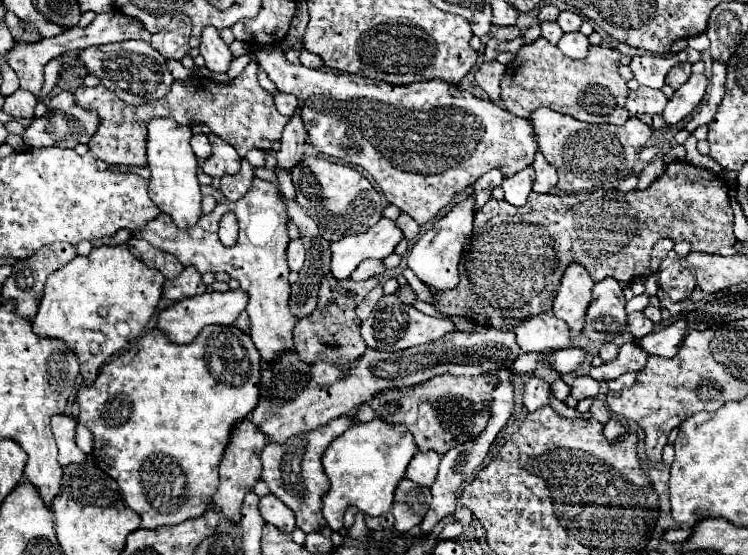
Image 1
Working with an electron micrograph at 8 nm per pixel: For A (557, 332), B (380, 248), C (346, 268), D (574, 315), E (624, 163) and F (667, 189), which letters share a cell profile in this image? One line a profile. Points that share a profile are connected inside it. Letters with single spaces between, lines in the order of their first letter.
A
B C
D
E
F

